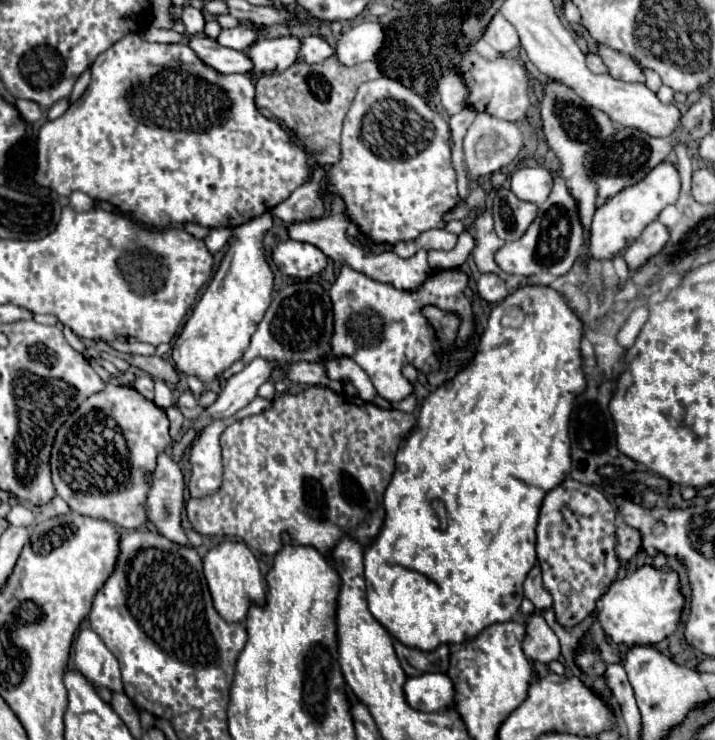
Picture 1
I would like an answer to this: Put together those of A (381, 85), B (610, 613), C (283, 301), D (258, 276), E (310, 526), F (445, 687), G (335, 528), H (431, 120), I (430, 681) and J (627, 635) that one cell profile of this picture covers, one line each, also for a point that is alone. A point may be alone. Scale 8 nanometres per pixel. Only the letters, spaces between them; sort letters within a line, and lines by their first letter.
A H
B J
C
D
E G
F I

